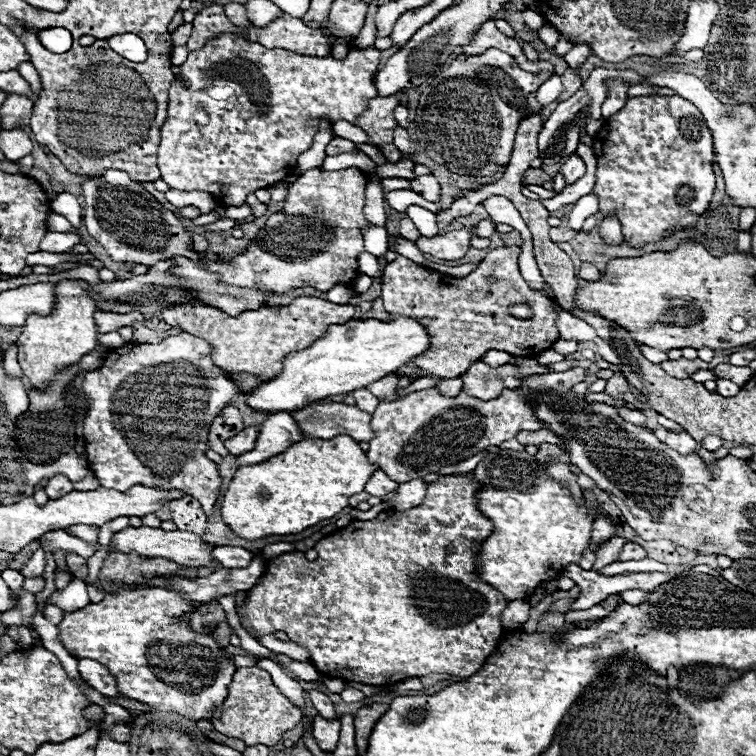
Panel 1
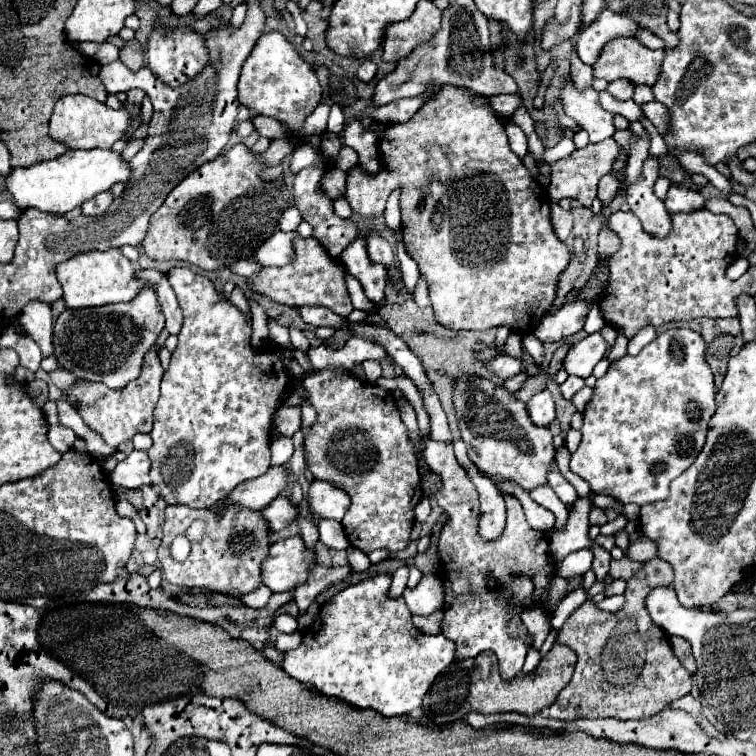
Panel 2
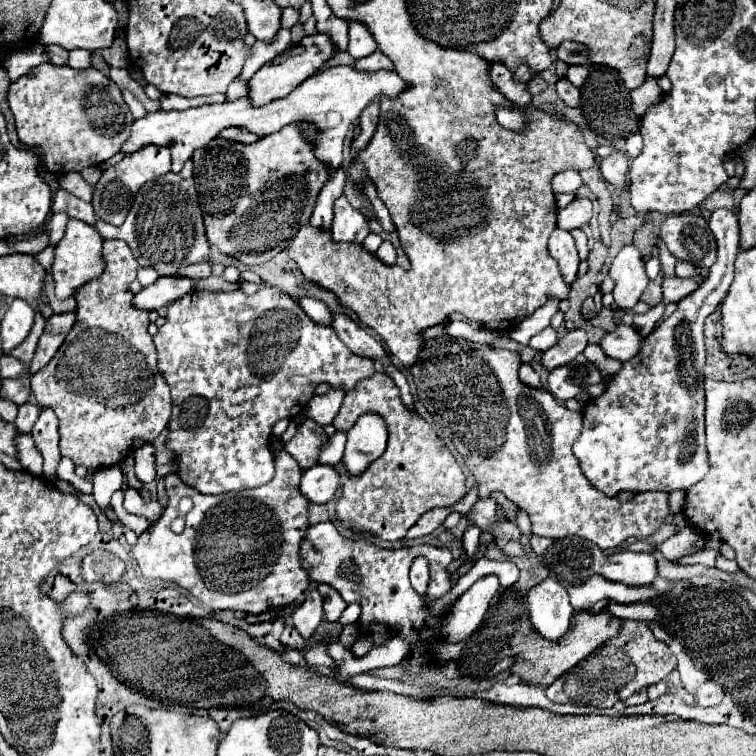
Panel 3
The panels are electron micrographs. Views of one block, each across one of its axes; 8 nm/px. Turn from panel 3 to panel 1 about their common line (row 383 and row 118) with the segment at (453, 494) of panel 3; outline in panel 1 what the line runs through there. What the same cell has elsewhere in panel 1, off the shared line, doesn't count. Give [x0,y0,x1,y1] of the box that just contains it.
[358,92,406,144]

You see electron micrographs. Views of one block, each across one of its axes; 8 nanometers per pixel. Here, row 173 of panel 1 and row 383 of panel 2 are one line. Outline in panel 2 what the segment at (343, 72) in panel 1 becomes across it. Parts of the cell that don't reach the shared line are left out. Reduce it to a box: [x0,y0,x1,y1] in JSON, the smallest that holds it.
[148,268,294,508]

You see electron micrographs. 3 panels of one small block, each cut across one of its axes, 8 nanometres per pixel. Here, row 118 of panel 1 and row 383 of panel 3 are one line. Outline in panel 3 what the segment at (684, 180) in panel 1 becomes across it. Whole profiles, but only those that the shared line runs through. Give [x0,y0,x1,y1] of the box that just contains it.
[572,208,740,498]

